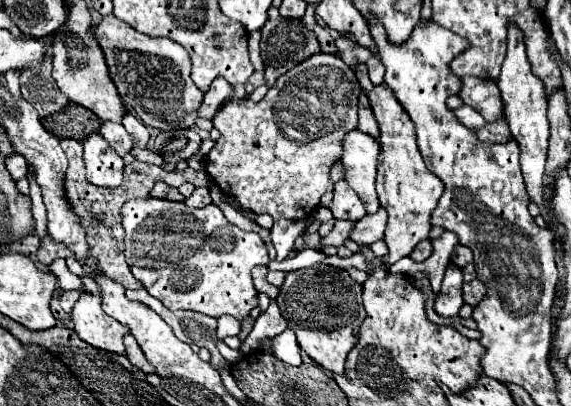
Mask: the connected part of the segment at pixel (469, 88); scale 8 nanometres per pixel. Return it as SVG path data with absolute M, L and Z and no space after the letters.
M461 77L461 91L457 93L461 101L469 107L473 107L477 113L485 117L485 121L497 121L503 119L503 103L501 95L497 91L497 85L493 81L483 81L475 77Z

